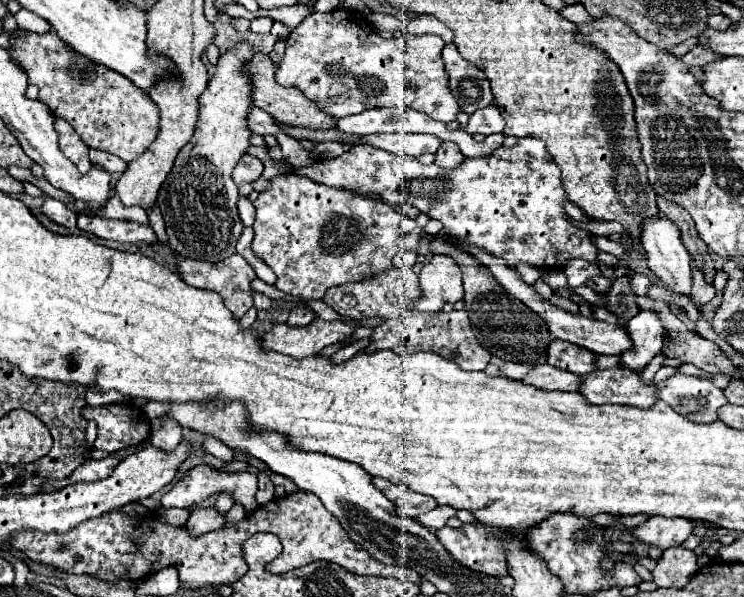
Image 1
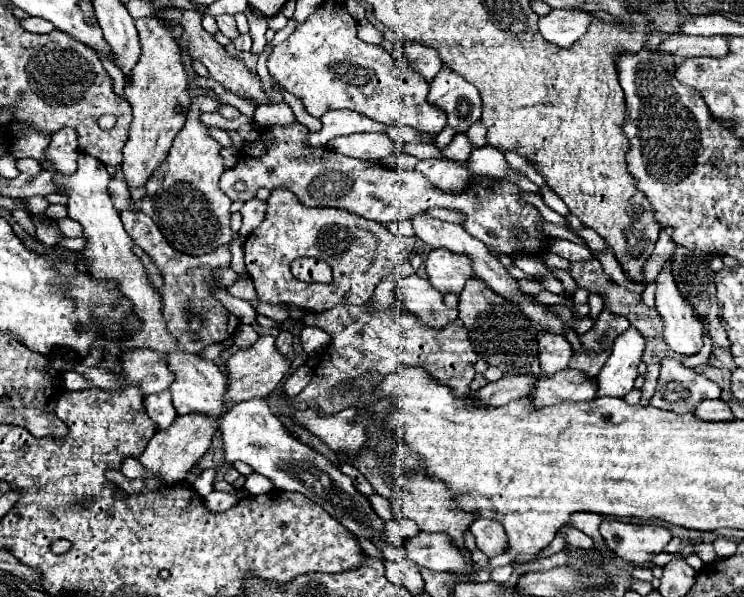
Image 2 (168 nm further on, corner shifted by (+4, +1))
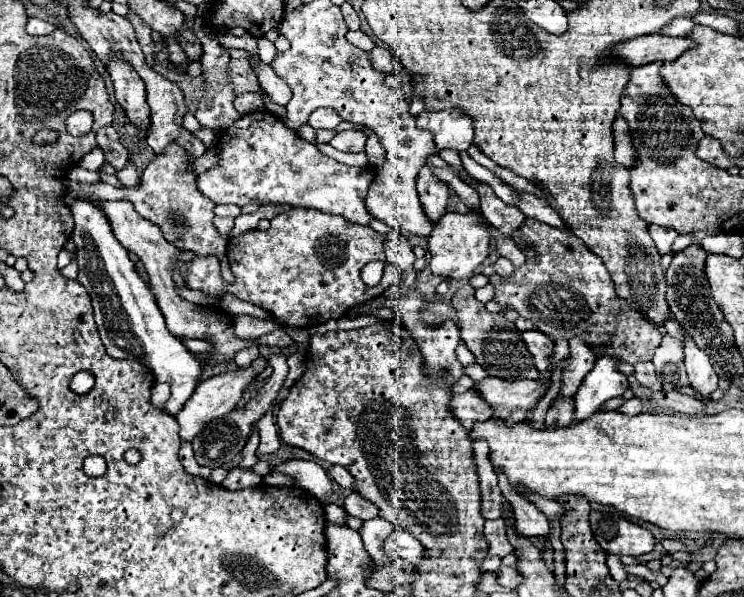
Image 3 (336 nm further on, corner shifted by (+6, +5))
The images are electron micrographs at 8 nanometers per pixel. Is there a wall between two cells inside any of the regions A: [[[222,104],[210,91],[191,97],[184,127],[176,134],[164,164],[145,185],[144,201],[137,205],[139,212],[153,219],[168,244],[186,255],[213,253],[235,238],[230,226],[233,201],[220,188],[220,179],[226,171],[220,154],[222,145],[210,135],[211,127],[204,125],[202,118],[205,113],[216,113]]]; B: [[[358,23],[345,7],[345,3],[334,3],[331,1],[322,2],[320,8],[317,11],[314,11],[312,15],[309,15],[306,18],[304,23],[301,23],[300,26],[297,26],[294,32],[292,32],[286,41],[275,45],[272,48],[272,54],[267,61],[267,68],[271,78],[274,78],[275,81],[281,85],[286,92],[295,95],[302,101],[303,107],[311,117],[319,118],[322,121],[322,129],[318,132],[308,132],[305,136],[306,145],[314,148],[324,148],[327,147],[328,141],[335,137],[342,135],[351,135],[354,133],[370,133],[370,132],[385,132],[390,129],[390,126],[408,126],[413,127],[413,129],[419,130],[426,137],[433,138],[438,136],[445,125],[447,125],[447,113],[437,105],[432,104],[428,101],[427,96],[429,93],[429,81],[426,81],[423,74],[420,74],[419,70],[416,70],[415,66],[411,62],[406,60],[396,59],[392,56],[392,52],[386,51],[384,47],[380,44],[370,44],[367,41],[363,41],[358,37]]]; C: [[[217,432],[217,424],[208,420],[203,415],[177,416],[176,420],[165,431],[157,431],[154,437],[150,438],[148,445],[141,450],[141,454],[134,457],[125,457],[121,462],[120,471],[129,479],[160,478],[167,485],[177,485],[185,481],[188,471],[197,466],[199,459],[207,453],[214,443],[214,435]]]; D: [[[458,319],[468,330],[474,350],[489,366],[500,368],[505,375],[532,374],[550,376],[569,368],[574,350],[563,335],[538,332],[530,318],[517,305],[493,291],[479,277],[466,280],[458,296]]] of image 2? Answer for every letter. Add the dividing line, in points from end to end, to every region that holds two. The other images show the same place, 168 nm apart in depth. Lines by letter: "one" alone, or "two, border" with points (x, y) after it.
A: one
B: two, border (318, 117), (328, 109), (350, 108), (391, 125)
C: two, border (136, 458), (145, 470), (154, 476), (160, 477)
D: two, border (539, 332), (536, 342), (537, 357), (539, 367), (544, 374)

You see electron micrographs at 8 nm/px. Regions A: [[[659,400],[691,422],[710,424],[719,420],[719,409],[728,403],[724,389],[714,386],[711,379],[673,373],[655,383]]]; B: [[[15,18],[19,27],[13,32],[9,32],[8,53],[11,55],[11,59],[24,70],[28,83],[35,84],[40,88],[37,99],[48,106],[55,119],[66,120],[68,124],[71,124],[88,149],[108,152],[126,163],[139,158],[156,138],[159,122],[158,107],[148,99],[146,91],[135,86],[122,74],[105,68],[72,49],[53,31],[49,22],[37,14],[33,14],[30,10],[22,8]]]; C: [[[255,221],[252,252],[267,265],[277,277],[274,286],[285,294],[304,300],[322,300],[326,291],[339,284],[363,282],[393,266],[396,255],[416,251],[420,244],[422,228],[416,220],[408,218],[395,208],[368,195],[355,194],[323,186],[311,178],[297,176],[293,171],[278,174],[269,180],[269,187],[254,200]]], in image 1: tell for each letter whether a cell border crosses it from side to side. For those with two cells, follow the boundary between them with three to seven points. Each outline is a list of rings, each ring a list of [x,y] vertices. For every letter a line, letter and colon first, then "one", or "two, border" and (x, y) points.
A: one
B: two, border (18, 27), (35, 33), (52, 31)
C: one

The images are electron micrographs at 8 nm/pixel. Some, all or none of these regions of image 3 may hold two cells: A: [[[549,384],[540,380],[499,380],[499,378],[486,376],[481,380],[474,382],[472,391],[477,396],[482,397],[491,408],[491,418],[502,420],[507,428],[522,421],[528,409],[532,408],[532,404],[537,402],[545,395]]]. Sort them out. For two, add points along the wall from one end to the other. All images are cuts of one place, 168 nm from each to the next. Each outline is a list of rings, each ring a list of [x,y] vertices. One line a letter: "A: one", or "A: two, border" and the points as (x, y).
A: one

